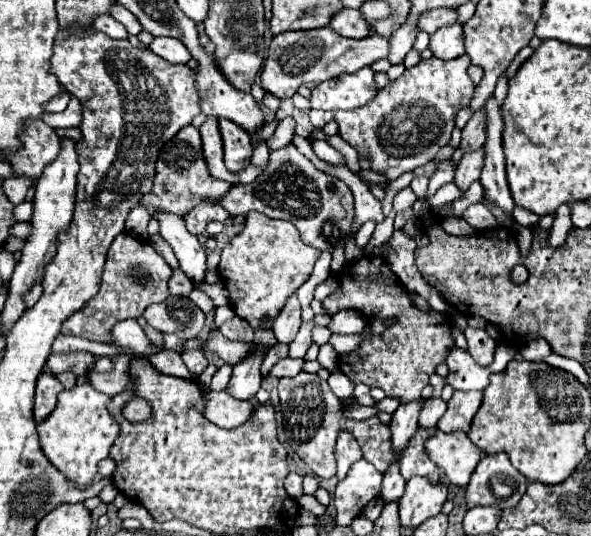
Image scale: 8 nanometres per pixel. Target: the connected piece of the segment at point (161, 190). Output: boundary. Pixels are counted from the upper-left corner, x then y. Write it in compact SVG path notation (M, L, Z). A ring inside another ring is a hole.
M188 125L182 127L160 151L158 161L156 161L156 177L150 193L144 195L140 201L146 209L162 209L162 211L174 211L178 215L186 215L192 207L196 207L202 199L212 197L218 199L222 193L230 189L228 183L222 183L220 179L210 177L206 171L204 155L202 155L202 143L200 143L200 133L196 127Z

